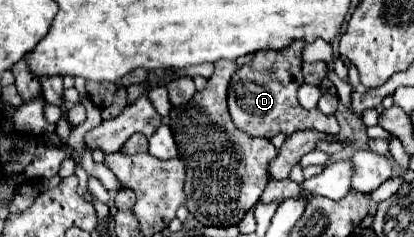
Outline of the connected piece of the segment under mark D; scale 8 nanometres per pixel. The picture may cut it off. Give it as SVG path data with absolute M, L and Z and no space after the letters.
M293 42L285 50L257 52L251 62L243 64L229 84L229 112L235 126L251 136L273 138L279 132L293 134L297 130L319 130L337 134L339 124L335 116L325 116L317 108L305 110L297 102L297 90L303 84L301 52L305 42Z

